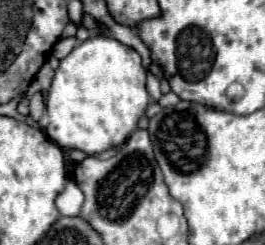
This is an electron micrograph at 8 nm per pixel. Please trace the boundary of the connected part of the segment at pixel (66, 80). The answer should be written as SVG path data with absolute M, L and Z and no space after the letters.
M93 35L79 43L55 71L47 95L47 137L63 149L79 149L95 155L117 147L137 127L149 105L141 55L121 41Z

